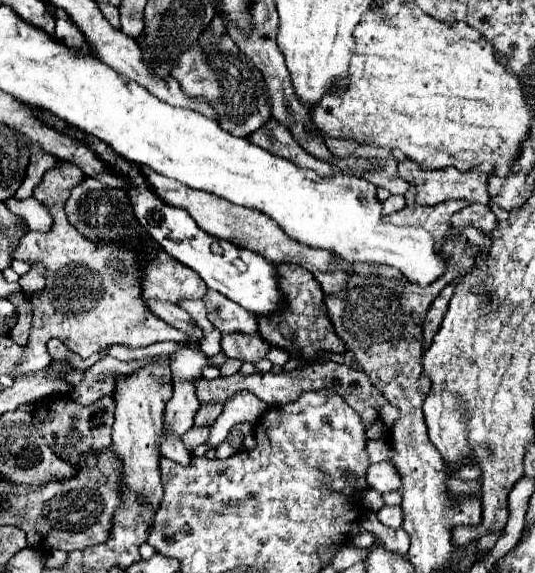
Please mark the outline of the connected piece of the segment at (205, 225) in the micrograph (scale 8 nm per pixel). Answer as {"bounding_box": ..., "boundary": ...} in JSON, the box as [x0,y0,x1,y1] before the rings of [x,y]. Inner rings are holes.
{"bounding_box":[141,169,349,293],"boundary":[[[141,169],[141,171],[149,177],[149,185],[153,185],[153,191],[165,203],[171,203],[175,207],[183,207],[197,221],[197,225],[203,231],[207,231],[209,235],[231,241],[237,247],[255,251],[255,253],[263,255],[267,261],[271,261],[275,265],[279,265],[279,263],[295,263],[295,265],[301,265],[301,267],[309,269],[313,273],[313,277],[319,281],[323,293],[335,293],[341,287],[345,287],[349,273],[339,271],[335,265],[331,265],[333,253],[329,253],[325,249],[313,249],[313,247],[307,247],[307,245],[301,245],[301,243],[293,241],[291,237],[287,237],[279,229],[279,225],[271,217],[265,217],[263,213],[257,213],[255,209],[245,209],[241,205],[233,205],[233,203],[229,203],[229,201],[225,201],[221,197],[213,197],[211,193],[189,189],[189,187],[181,185],[179,181],[169,181],[169,177],[161,177],[159,173],[153,173],[151,169],[149,171]]]}

